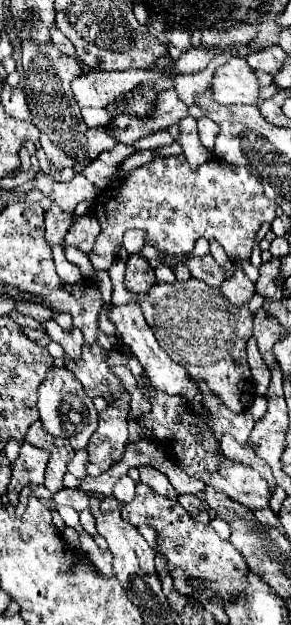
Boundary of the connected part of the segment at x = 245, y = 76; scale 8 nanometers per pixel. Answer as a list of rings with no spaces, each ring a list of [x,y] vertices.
[[[230,57],[224,65],[216,67],[210,91],[212,99],[218,101],[220,105],[256,103],[258,81],[244,59]]]

